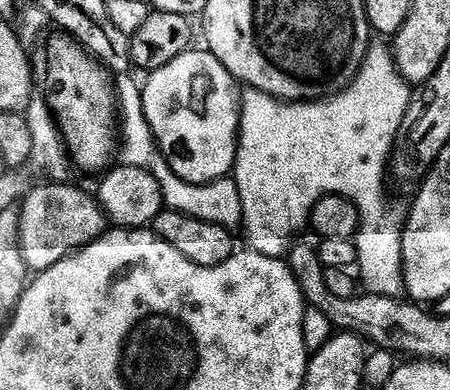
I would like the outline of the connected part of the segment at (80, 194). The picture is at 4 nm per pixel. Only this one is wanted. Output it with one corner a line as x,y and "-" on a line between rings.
37,185
25,197
25,202
19,206
19,245
22,258
33,271
50,269
74,251
90,245
98,237
104,237
107,232
107,216
101,208
98,198
85,189
76,189
73,185

